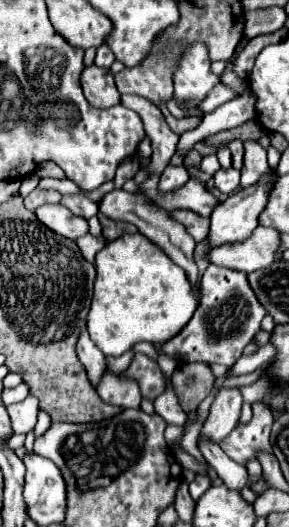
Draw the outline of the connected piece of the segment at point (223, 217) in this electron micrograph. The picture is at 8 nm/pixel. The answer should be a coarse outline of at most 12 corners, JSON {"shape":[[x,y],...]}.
{"shape":[[270,183],[236,191],[210,215],[208,247],[248,239]]}

